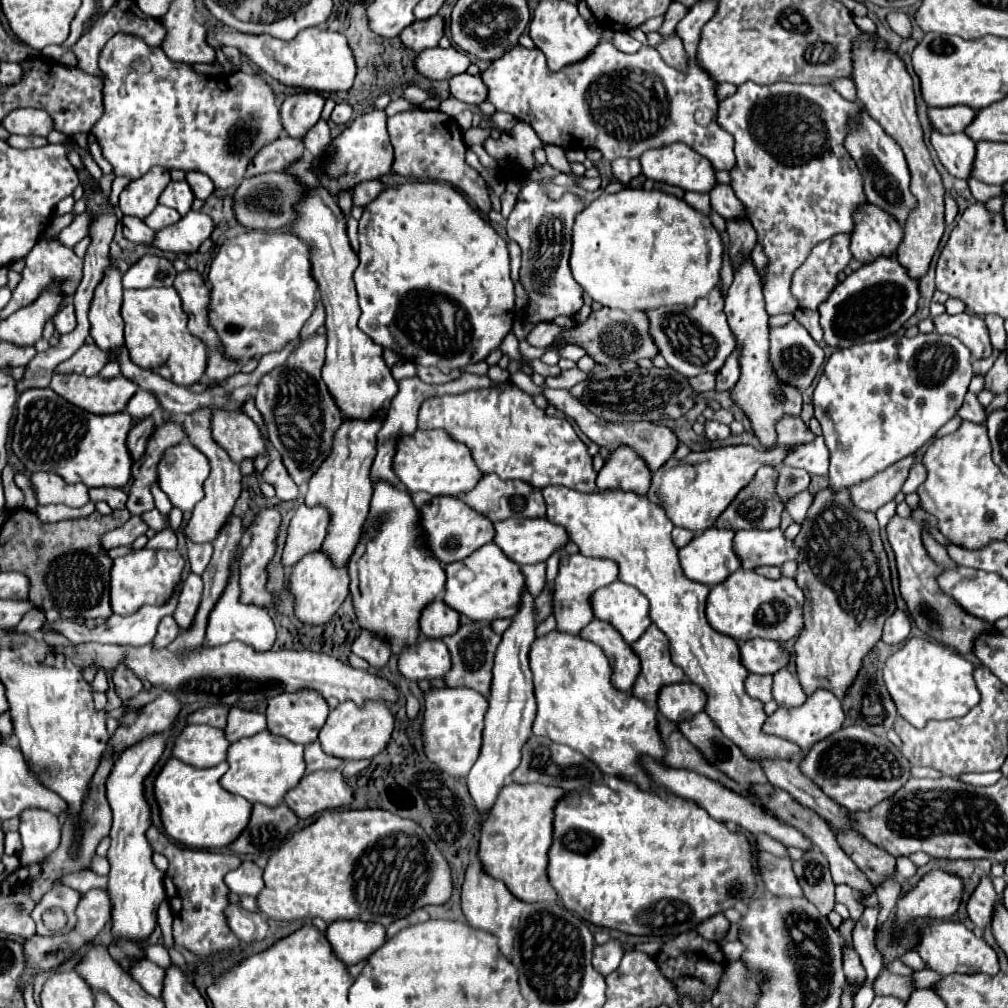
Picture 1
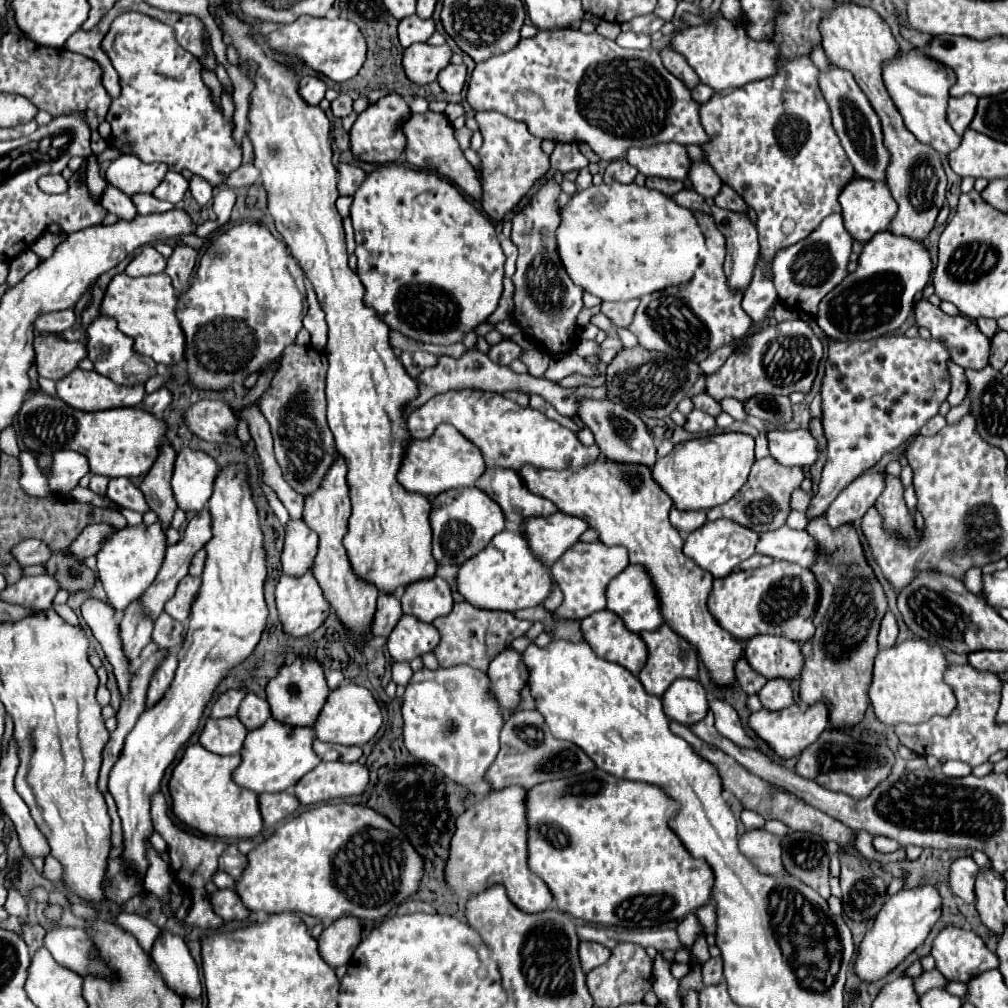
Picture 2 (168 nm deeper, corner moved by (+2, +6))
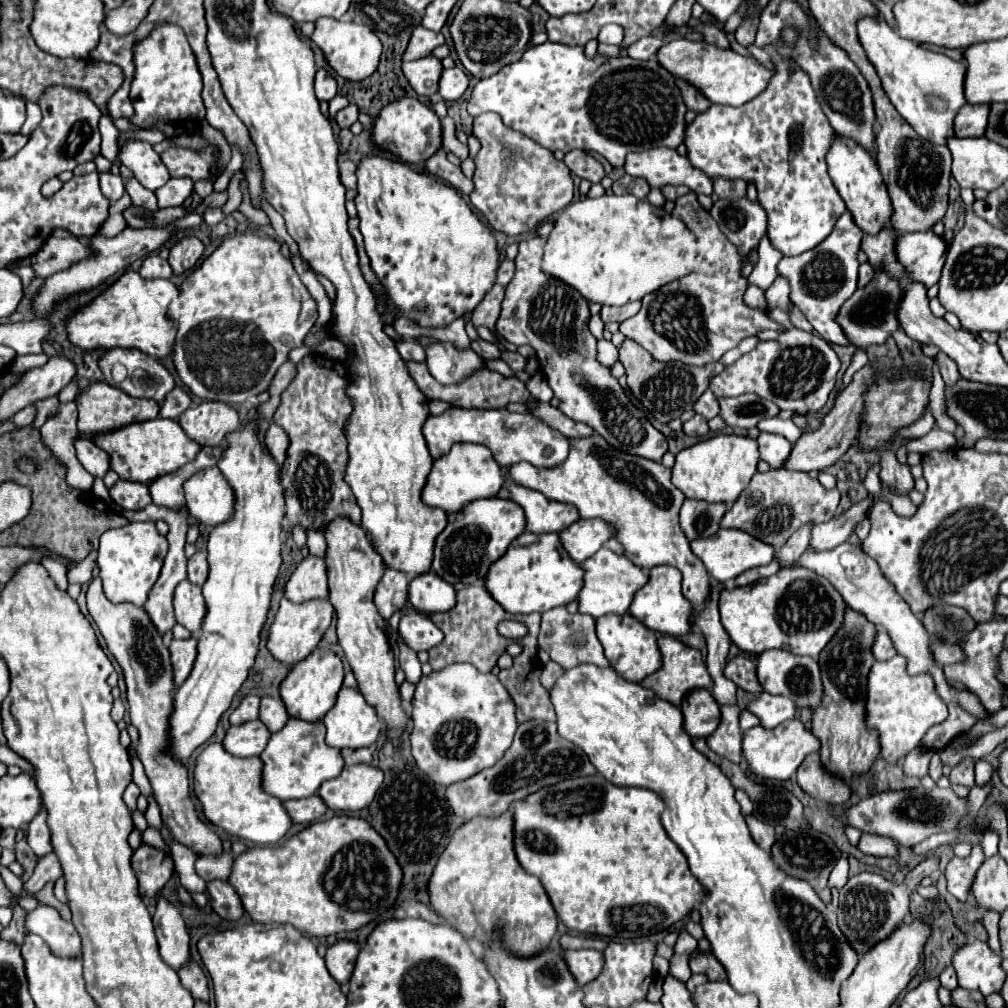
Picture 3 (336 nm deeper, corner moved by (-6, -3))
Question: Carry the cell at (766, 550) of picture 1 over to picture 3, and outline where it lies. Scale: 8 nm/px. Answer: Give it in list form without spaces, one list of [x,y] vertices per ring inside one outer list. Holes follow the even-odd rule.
[[[844,542],[840,546],[836,546],[834,550],[826,550],[826,552],[812,552],[806,550],[800,558],[800,566],[814,570],[816,574],[824,576],[826,580],[830,580],[832,586],[836,586],[836,590],[840,590],[840,594],[844,596],[844,600],[848,602],[848,606],[860,614],[864,614],[872,624],[882,626],[888,636],[894,642],[894,648],[900,656],[906,658],[906,670],[908,674],[916,676],[916,674],[930,674],[934,678],[934,686],[936,686],[936,694],[946,702],[958,702],[964,710],[968,710],[968,714],[974,714],[978,720],[986,720],[990,716],[990,712],[982,710],[982,704],[978,702],[976,694],[964,690],[954,690],[948,682],[948,678],[944,676],[942,668],[934,662],[934,656],[930,652],[930,634],[924,632],[924,626],[920,622],[920,618],[916,614],[912,614],[910,606],[904,602],[904,598],[900,598],[900,594],[894,590],[892,582],[888,582],[888,578],[884,578],[880,566],[876,566],[876,562],[860,548],[854,546],[850,542]]]

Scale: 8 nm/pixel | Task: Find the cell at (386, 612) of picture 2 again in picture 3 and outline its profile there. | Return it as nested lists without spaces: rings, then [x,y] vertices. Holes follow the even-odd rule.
[[[386,570],[376,586],[374,602],[384,620],[406,604],[408,598],[408,576],[398,570]]]

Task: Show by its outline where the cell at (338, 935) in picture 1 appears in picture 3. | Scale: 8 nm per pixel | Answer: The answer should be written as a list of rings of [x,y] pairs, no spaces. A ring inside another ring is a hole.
[[[338,940],[328,948],[326,966],[338,984],[350,982],[356,956],[358,956],[358,944],[352,940]]]

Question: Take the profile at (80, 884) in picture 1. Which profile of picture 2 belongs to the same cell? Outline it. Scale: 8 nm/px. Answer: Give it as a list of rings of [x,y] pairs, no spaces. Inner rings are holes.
[[[46,857],[46,865],[44,865],[44,877],[50,879],[50,881],[62,881],[62,875],[64,875],[64,869],[62,865],[52,859],[52,857]]]

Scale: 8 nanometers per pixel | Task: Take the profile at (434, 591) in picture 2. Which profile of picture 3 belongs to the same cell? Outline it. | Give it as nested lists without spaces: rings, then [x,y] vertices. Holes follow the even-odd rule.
[[[426,572],[426,574],[412,578],[410,590],[408,590],[408,600],[422,614],[446,612],[446,610],[454,608],[456,592],[454,592],[454,586],[444,582],[438,574]]]

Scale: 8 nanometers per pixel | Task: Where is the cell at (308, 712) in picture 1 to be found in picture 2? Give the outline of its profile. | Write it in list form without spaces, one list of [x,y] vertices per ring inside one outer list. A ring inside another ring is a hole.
[[[298,657],[292,665],[282,667],[280,673],[266,685],[266,697],[272,717],[292,727],[312,727],[328,699],[328,693],[330,691],[324,679],[324,671],[312,657]]]

